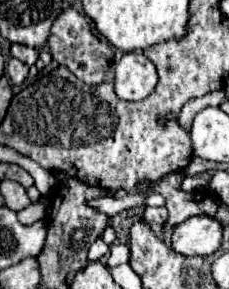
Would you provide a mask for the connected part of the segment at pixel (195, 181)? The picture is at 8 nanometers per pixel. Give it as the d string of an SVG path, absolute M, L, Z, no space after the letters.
M186 176L182 180L182 190L186 192L196 192L196 190L206 190L208 188L208 180L204 180L202 176Z

